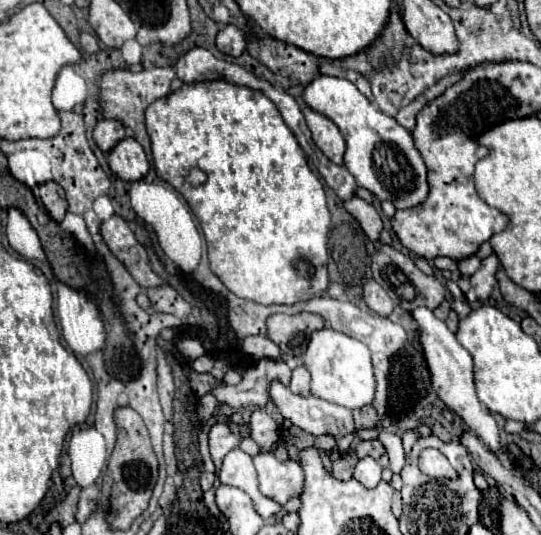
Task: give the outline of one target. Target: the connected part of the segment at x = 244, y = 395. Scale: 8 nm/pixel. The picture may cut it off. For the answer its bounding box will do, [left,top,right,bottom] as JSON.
[189,358,291,410]

